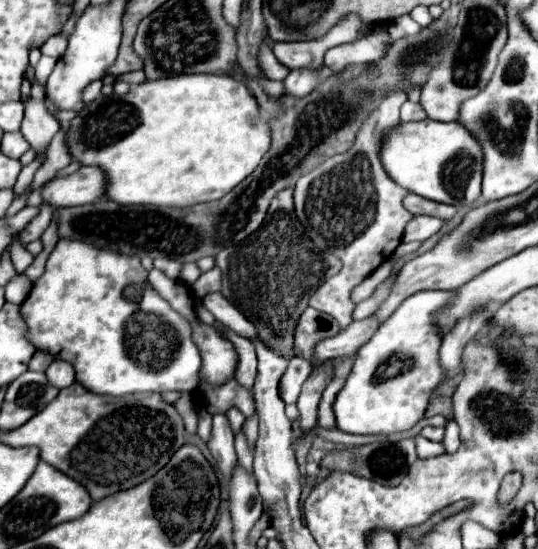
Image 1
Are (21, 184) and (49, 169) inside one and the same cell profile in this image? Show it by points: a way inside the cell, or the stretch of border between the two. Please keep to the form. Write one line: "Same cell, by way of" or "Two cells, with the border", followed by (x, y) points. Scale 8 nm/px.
Two cells, with the border (15, 194), (20, 194), (32, 183), (36, 171), (43, 165), (44, 157)

